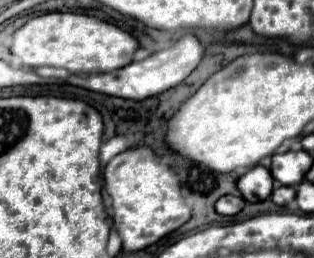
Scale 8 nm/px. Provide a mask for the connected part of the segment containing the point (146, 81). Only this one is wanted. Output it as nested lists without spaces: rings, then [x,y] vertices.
[[[184,35],[174,47],[158,51],[158,53],[150,55],[144,61],[134,61],[134,63],[130,63],[130,65],[126,65],[126,67],[122,67],[118,71],[100,73],[100,75],[88,75],[84,79],[80,75],[70,75],[68,83],[76,85],[76,87],[90,89],[90,91],[96,91],[96,93],[104,93],[104,95],[114,95],[114,97],[140,101],[140,99],[158,95],[158,93],[182,83],[198,67],[202,57],[204,57],[202,43],[194,35]]]

